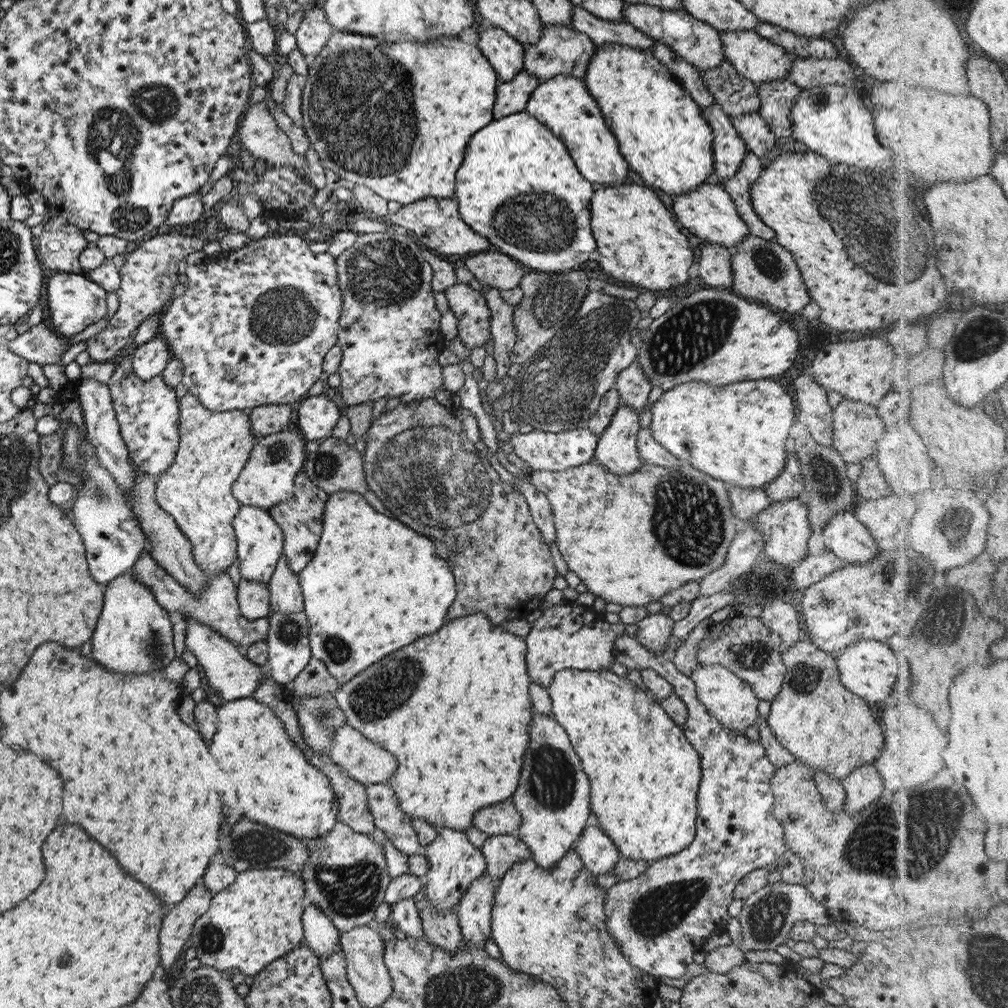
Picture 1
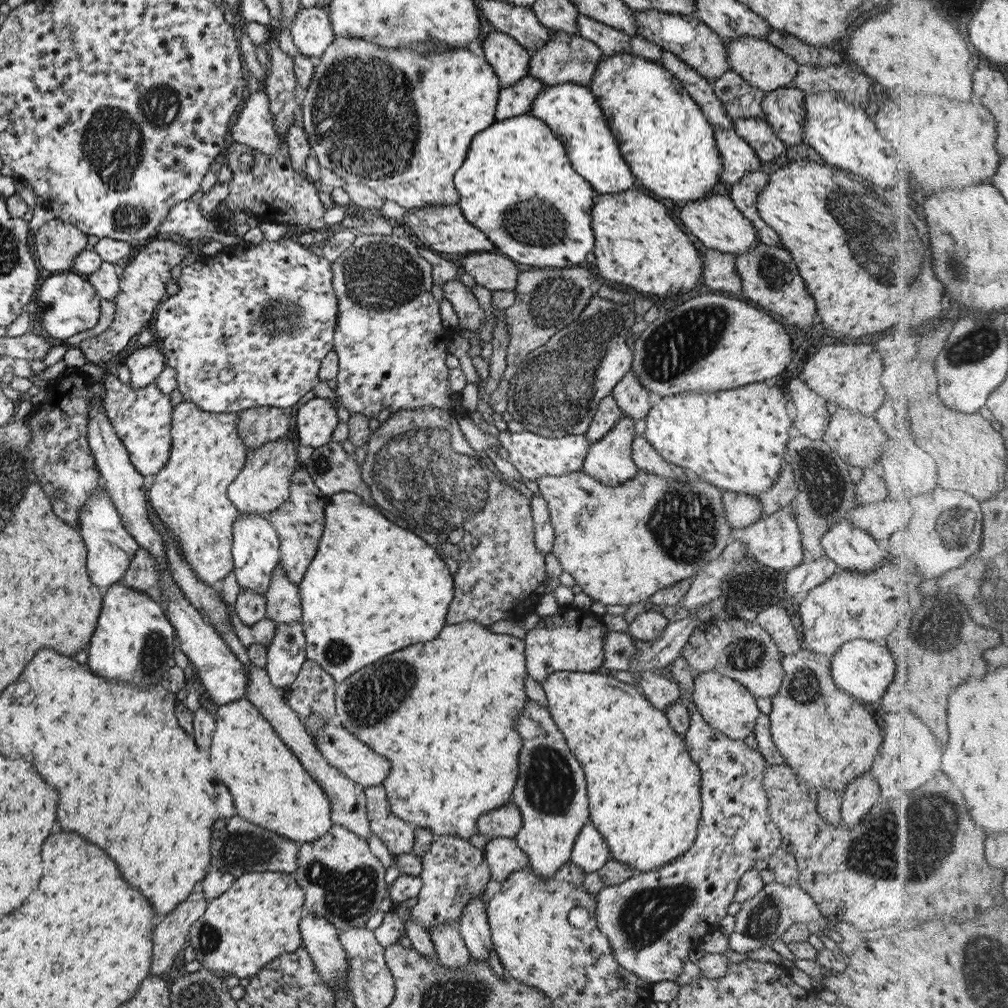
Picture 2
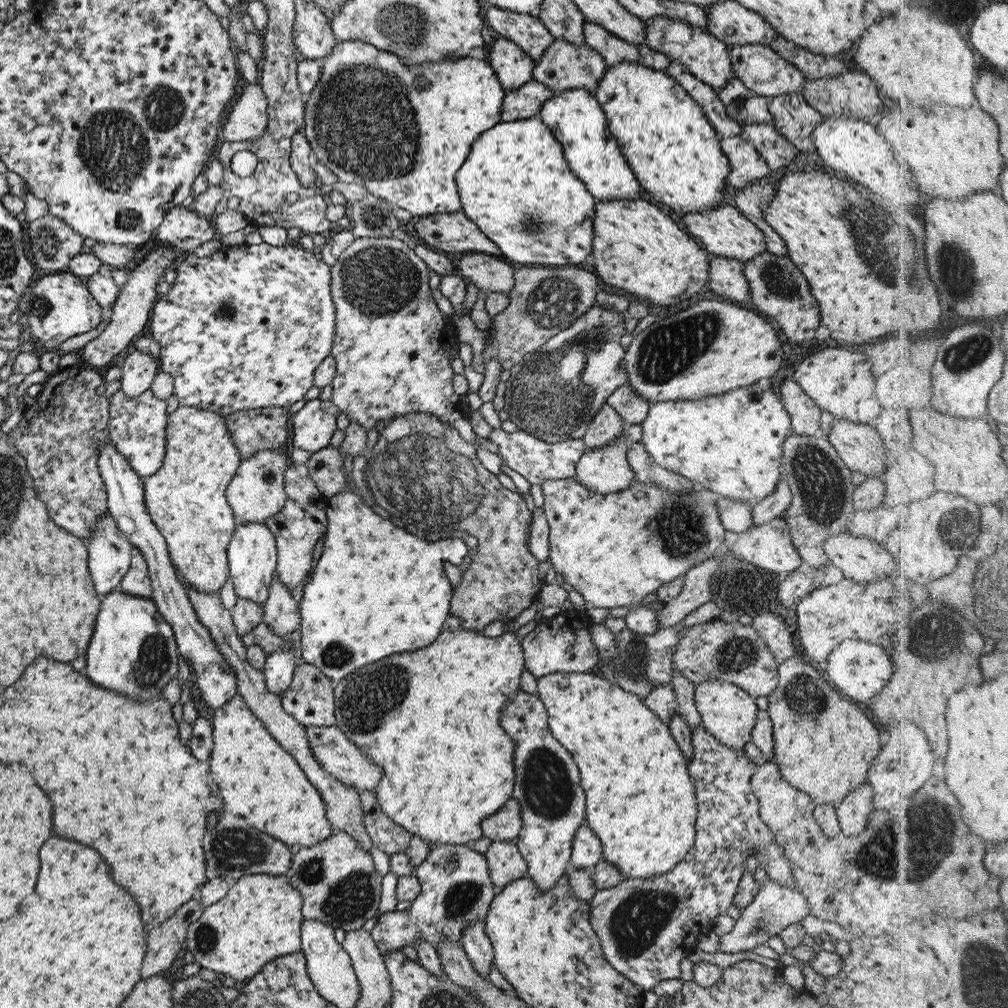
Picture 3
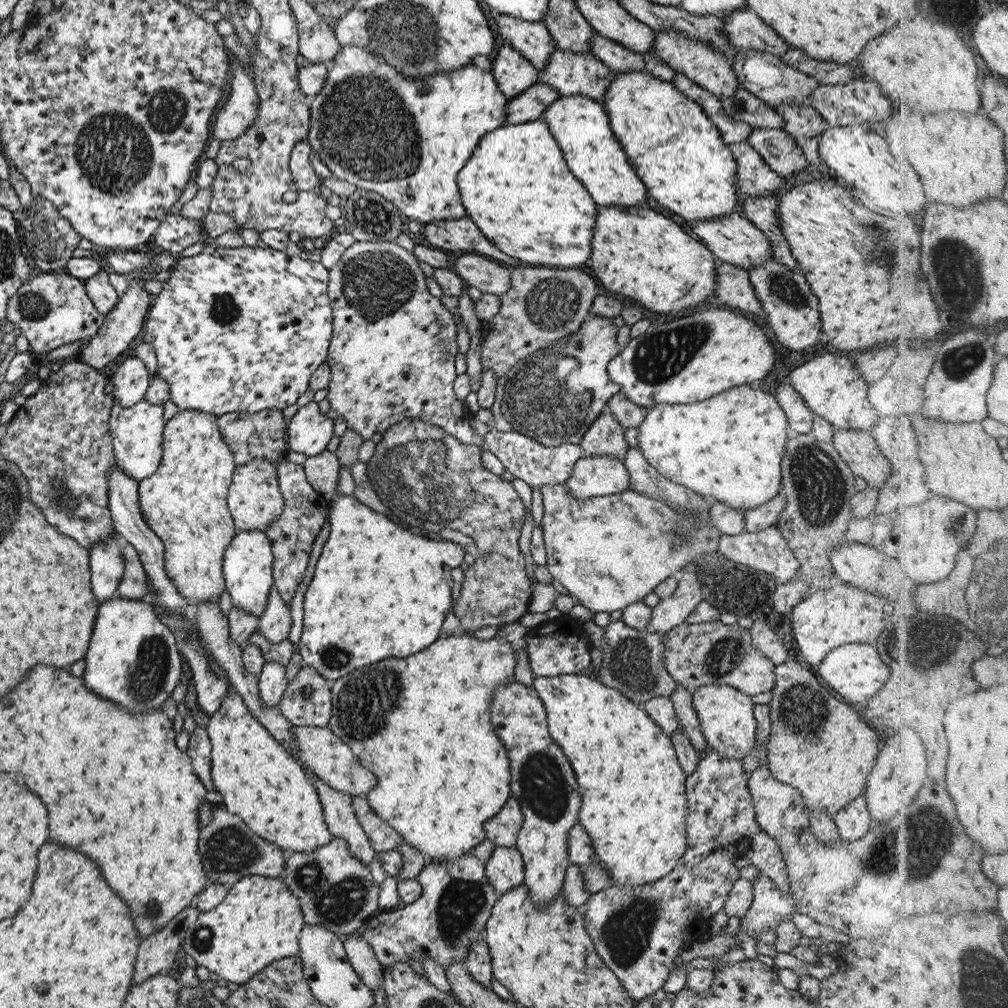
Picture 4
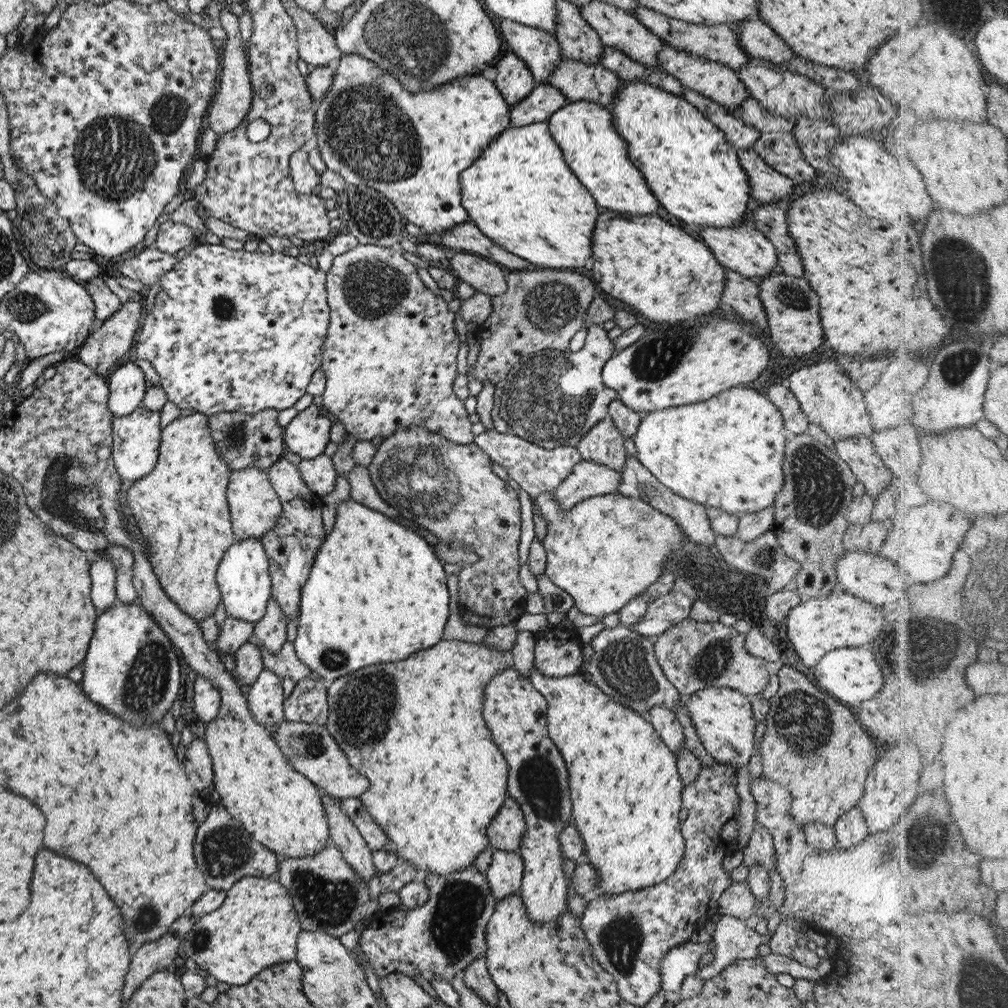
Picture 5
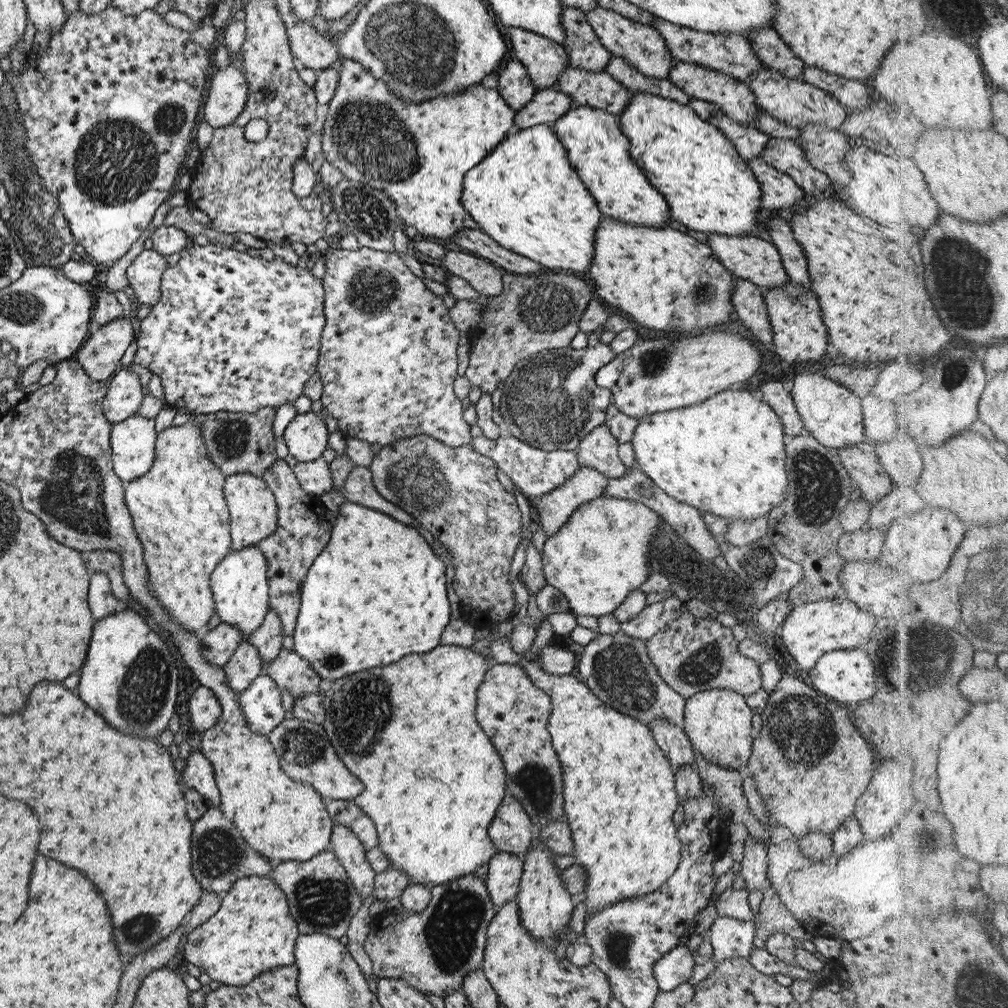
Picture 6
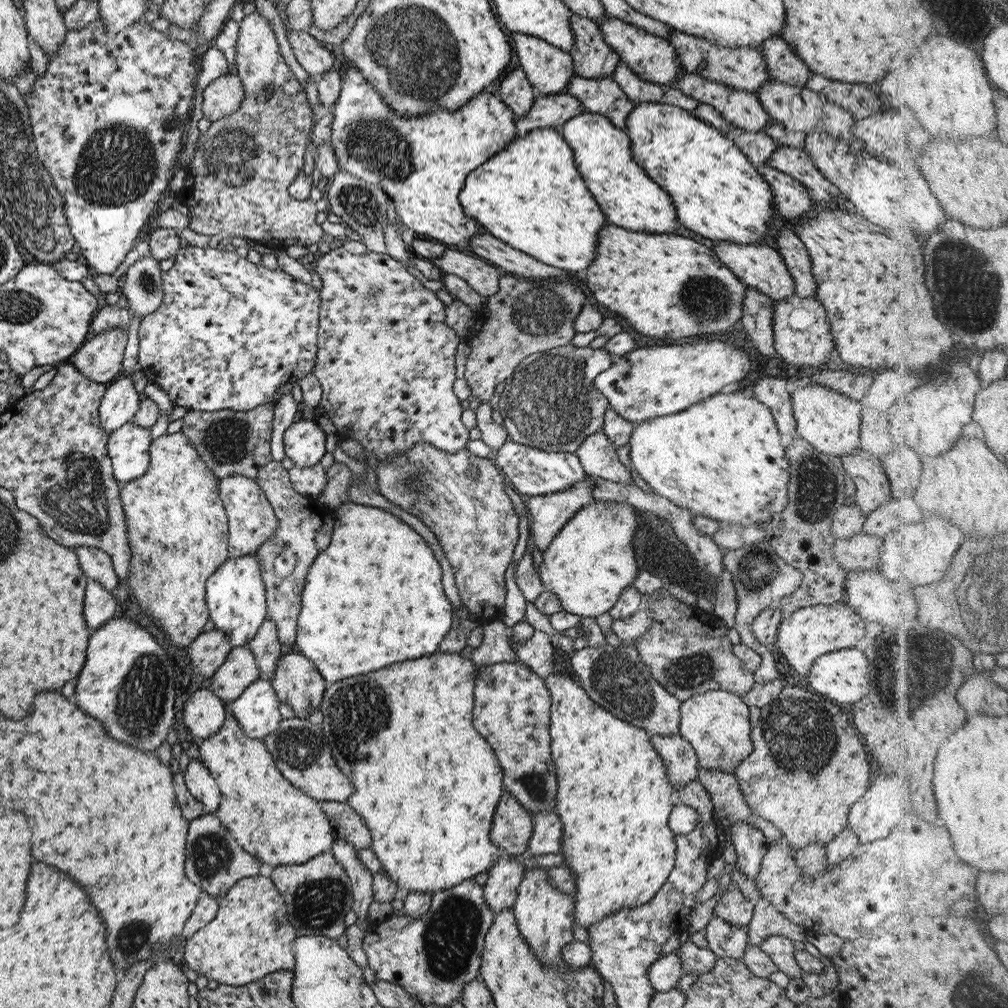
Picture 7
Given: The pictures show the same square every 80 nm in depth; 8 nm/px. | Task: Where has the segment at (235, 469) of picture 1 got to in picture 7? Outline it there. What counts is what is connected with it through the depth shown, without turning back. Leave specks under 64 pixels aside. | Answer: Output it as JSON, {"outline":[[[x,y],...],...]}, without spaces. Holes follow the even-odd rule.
{"outline":[[[181,432],[162,434],[150,442],[150,461],[146,471],[139,477],[126,482],[119,491],[119,498],[125,513],[126,537],[130,548],[130,572],[128,572],[129,588],[137,600],[137,604],[149,614],[149,620],[160,630],[165,632],[171,644],[178,649],[193,642],[193,639],[202,633],[203,626],[208,620],[208,610],[205,602],[205,583],[208,576],[226,559],[228,541],[228,520],[221,499],[218,495],[218,478],[205,466],[197,454],[193,443]]]}

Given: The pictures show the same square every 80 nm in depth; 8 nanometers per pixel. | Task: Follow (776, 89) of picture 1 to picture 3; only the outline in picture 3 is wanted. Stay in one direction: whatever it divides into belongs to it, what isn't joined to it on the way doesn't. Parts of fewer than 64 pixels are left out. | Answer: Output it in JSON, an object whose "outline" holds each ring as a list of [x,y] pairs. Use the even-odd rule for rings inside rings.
{"outline":[[[801,93],[774,96],[767,103],[772,125],[779,134],[799,152],[814,148],[810,134],[822,116],[805,102]]]}

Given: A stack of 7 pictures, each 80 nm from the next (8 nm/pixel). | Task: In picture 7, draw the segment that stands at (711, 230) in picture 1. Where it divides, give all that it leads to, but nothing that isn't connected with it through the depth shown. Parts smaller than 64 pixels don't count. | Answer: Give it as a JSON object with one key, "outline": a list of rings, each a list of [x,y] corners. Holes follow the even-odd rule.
{"outline":[[[728,240],[712,241],[715,257],[727,267],[745,286],[756,288],[773,302],[793,295],[794,284],[781,256],[766,244],[739,244]]]}

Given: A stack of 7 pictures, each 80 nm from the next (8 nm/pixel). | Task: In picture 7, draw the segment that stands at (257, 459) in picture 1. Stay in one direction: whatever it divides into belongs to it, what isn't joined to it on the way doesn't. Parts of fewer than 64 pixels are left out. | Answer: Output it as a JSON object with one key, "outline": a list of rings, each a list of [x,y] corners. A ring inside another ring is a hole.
{"outline":[[[231,475],[218,479],[218,495],[228,520],[227,557],[255,554],[259,545],[273,536],[277,523],[265,493],[254,479]]]}

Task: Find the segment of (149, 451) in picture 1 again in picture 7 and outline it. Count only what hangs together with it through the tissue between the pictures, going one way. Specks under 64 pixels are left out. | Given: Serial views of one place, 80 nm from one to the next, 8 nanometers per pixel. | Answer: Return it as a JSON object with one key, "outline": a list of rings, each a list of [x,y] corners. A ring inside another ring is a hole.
{"outline":[[[129,421],[108,434],[106,451],[117,482],[129,482],[146,471],[152,441],[149,433],[149,427],[143,428]]]}

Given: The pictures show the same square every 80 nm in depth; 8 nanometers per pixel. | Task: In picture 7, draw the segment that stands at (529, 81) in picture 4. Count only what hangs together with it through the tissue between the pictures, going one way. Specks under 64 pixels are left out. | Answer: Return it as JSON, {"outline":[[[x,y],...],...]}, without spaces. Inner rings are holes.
{"outline":[[[510,67],[505,71],[495,88],[499,100],[512,112],[515,120],[528,111],[535,99],[535,92],[521,67],[515,70]]]}

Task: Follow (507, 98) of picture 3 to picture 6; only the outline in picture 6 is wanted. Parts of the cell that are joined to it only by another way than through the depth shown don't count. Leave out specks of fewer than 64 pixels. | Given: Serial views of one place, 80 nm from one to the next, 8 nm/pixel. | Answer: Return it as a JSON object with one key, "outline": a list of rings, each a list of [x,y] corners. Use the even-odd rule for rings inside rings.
{"outline":[[[547,87],[535,90],[532,97],[519,109],[514,111],[513,124],[524,129],[536,124],[549,124],[573,106],[570,96]]]}

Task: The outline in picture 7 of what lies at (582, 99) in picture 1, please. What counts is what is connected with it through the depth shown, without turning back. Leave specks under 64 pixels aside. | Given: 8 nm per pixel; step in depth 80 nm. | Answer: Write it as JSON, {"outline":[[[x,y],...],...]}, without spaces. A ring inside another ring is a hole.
{"outline":[[[583,111],[577,116],[569,117],[569,120],[559,126],[558,131],[572,150],[573,162],[581,180],[593,194],[609,224],[633,232],[675,232],[677,220],[671,198],[633,160],[628,136],[613,126],[606,116]]]}

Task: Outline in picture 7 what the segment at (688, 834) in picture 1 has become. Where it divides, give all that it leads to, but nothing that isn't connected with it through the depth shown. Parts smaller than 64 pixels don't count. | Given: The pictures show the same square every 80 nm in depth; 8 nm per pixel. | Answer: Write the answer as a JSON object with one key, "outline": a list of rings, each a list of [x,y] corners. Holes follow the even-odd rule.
{"outline":[[[566,673],[547,676],[547,678],[543,678],[542,680],[550,698],[548,734],[550,737],[550,753],[557,781],[556,800],[553,800],[555,802],[553,812],[563,822],[560,838],[562,845],[559,853],[565,859],[565,865],[571,869],[576,880],[576,886],[572,893],[575,896],[575,899],[573,899],[574,922],[581,926],[581,928],[587,928],[590,924],[596,923],[604,916],[607,916],[610,912],[622,909],[623,907],[639,906],[647,902],[665,882],[676,861],[674,834],[669,830],[667,820],[671,809],[674,808],[673,804],[671,804],[671,792],[673,788],[668,781],[663,761],[660,759],[657,751],[653,750],[650,740],[647,740],[648,734],[645,730],[641,730],[641,728],[637,728],[637,726],[633,726],[624,720],[619,720],[613,714],[609,714],[607,710],[599,708],[595,702],[589,700],[587,694],[585,694],[585,690],[578,686],[575,679],[572,676],[567,676]]]}

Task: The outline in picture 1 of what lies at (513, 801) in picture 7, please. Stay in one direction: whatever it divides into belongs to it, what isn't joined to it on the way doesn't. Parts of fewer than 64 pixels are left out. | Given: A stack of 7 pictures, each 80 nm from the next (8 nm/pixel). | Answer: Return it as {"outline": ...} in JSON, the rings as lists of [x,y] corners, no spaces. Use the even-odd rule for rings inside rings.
{"outline":[[[509,800],[477,810],[471,818],[471,825],[489,835],[514,834],[520,825],[521,816]]]}

